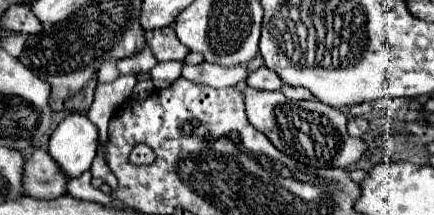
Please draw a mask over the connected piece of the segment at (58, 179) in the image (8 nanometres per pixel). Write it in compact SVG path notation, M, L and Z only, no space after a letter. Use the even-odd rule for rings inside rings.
M35 150L33 156L27 158L25 166L25 192L33 198L59 198L67 192L69 178L57 166L57 162L43 150Z

